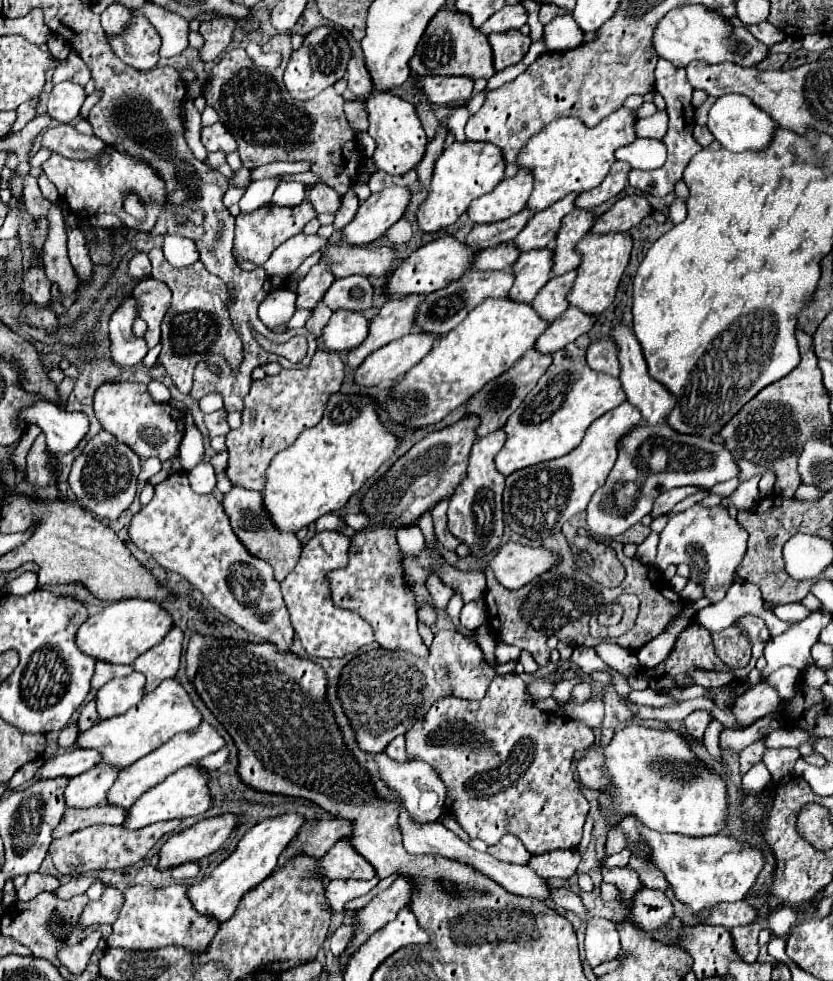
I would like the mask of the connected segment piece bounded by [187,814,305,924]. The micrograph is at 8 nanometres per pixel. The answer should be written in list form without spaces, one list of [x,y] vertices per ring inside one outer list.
[[[283,814],[277,818],[267,818],[261,824],[249,828],[249,832],[239,840],[237,850],[227,860],[223,860],[209,874],[209,878],[203,878],[201,882],[195,880],[189,884],[187,898],[191,900],[191,906],[201,916],[207,916],[219,924],[227,922],[235,912],[235,906],[239,904],[241,896],[253,890],[257,884],[261,884],[275,870],[279,854],[287,848],[287,842],[291,842],[291,838],[297,834],[303,822],[305,820],[299,814]]]

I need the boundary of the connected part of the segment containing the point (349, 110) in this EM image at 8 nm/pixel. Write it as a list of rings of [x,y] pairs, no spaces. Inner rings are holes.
[[[345,102],[345,114],[355,136],[359,136],[361,132],[367,132],[367,112],[363,110],[363,104]]]

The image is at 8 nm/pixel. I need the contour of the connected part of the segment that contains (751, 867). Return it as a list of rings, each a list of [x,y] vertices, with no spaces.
[[[639,824],[637,830],[647,838],[647,842],[651,842],[651,862],[665,874],[675,900],[685,904],[693,916],[703,910],[713,910],[721,902],[743,900],[765,864],[759,848],[727,834],[687,838],[683,834],[655,834]]]

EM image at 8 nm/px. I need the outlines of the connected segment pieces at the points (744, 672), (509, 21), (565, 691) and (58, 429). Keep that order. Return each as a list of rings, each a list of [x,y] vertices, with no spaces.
[[[750,614],[739,618],[733,626],[749,632],[749,638],[751,638],[751,644],[753,644],[753,658],[751,658],[751,662],[745,668],[741,668],[741,676],[739,676],[741,680],[745,680],[749,672],[751,672],[751,668],[755,667],[759,656],[763,654],[763,646],[767,644],[771,634],[769,634],[769,630],[767,630],[767,626],[765,626],[765,622],[761,618],[755,618],[755,616]]]
[[[521,4],[517,6],[503,6],[499,12],[495,12],[479,30],[487,36],[491,32],[509,32],[519,30],[527,22],[527,12]]]
[[[580,672],[575,678],[571,680],[557,683],[553,691],[552,697],[554,697],[559,702],[559,704],[563,705],[570,698],[570,694],[574,686],[581,683],[583,679],[584,674]]]
[[[37,400],[19,410],[19,418],[37,424],[47,436],[47,446],[55,454],[71,452],[89,430],[89,420],[81,412],[65,412],[51,402]]]

